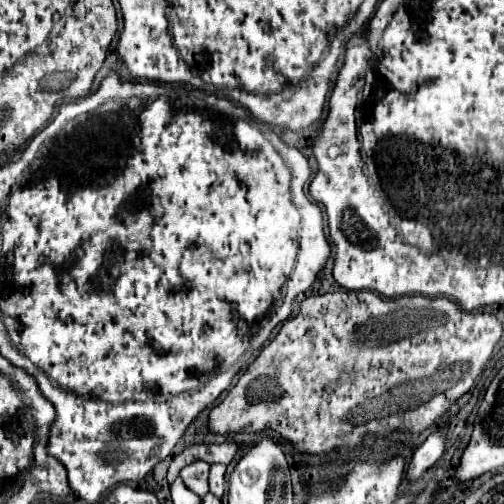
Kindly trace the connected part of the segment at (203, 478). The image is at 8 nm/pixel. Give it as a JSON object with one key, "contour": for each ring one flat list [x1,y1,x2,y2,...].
{"contour":[[194,461,194,463,186,465,184,471,180,471,180,477,184,479,184,483,190,491,194,491,196,495,202,497,208,493,208,469,210,469,210,465,206,461]]}

